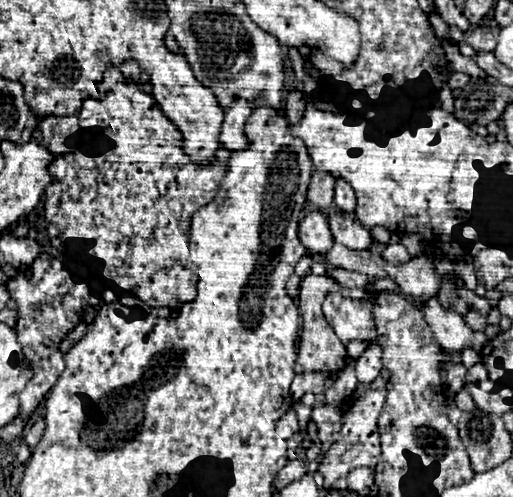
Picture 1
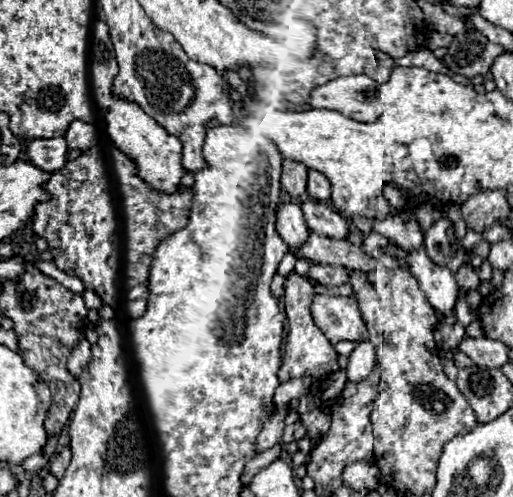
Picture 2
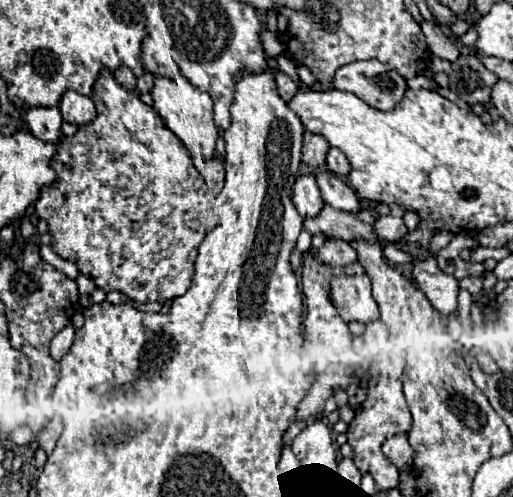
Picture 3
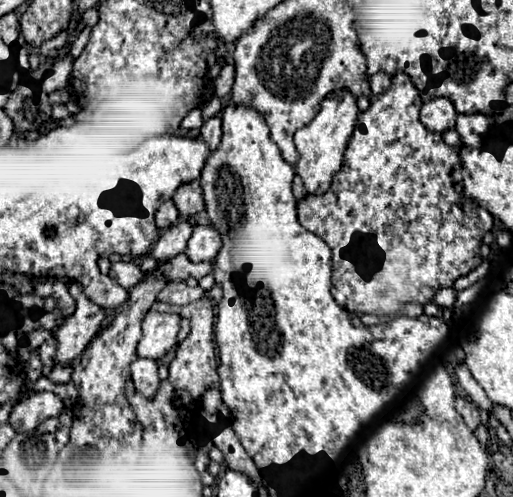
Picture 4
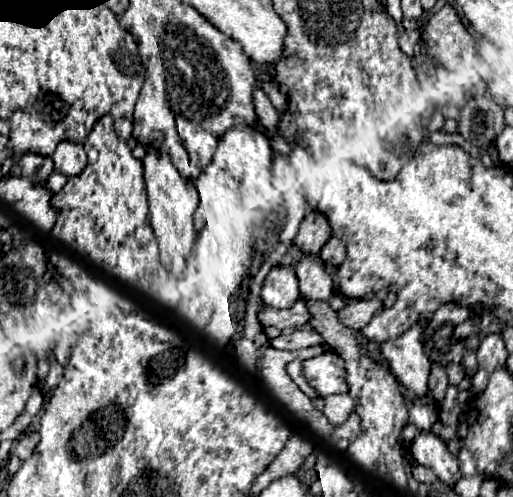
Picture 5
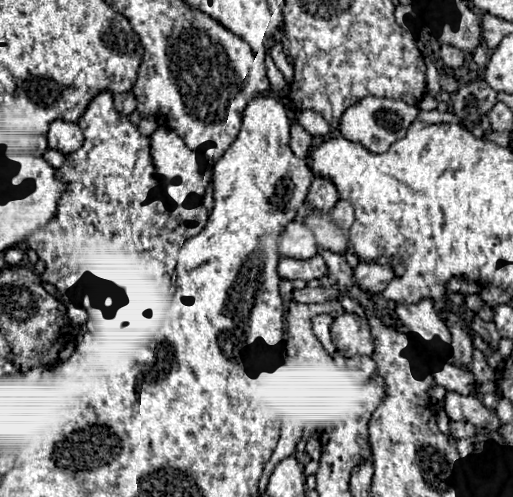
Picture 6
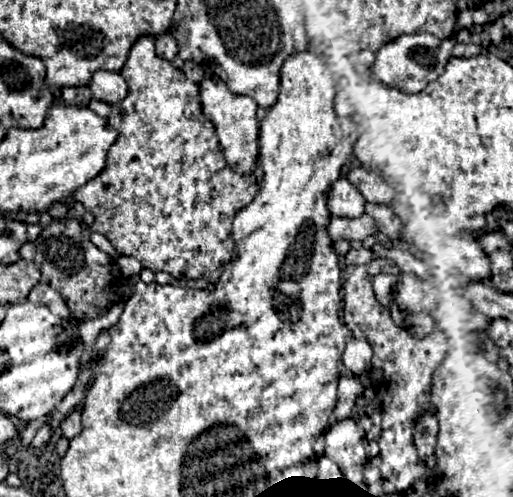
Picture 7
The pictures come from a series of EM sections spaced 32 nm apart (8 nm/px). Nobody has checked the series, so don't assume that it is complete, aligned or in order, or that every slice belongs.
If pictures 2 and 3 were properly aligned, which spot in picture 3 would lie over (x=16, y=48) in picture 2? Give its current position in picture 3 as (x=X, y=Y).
(x=10, y=6)

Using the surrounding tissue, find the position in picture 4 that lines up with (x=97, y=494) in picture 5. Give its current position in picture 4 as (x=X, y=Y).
(x=387, y=458)

